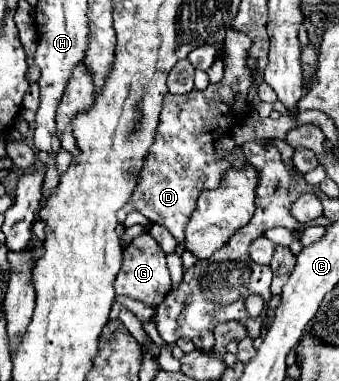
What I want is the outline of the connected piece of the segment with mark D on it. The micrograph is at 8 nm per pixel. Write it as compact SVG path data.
M229 28L222 54L225 75L221 83L209 85L205 91L193 89L191 95L165 95L157 135L149 153L145 155L141 179L131 199L119 213L125 215L137 209L153 223L165 225L171 231L171 235L179 243L183 243L183 231L187 227L187 219L195 211L199 193L203 189L219 187L221 173L231 165L239 167L245 161L243 151L231 153L225 159L215 159L213 141L223 137L235 125L235 121L241 121L249 111L249 107L245 105L245 95L253 81L251 69L247 65L251 45L252 41L245 33Z

